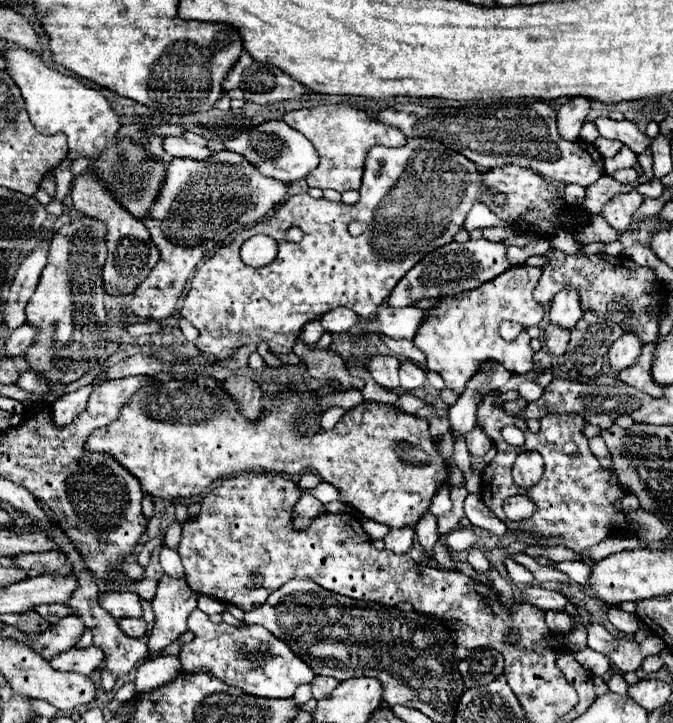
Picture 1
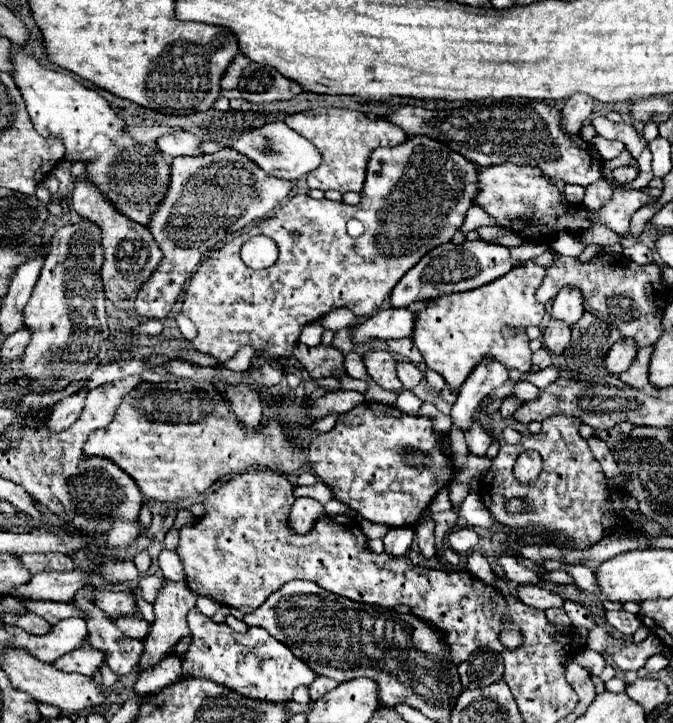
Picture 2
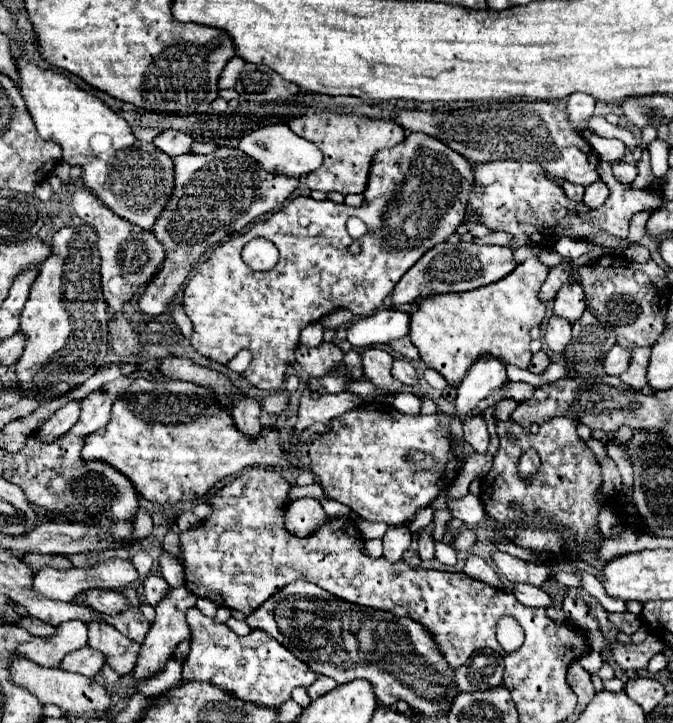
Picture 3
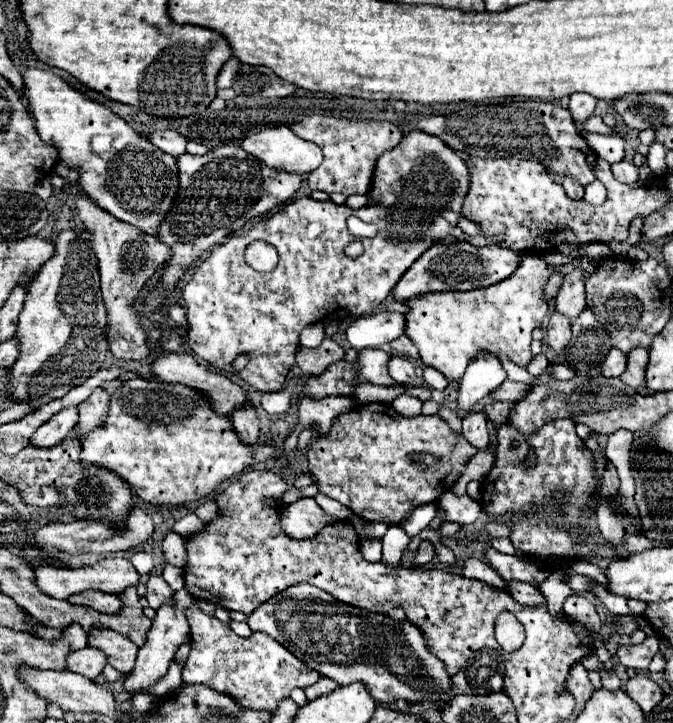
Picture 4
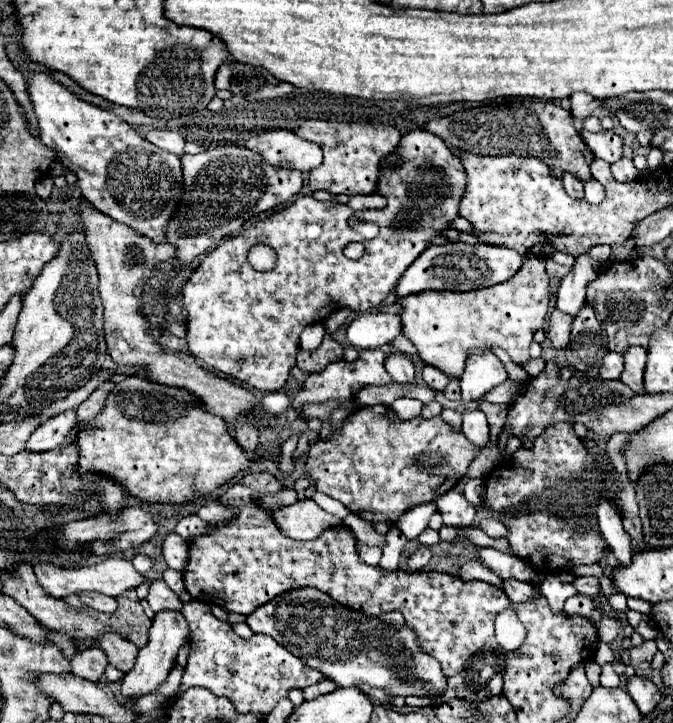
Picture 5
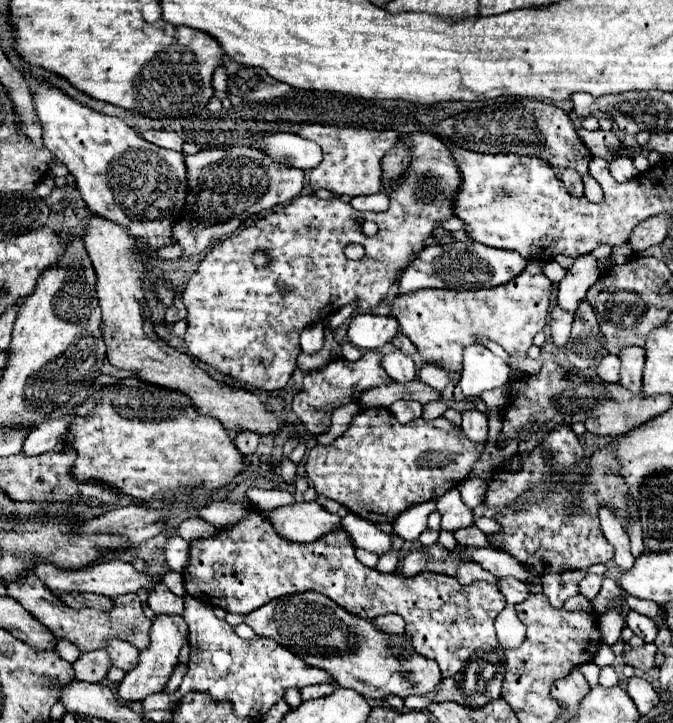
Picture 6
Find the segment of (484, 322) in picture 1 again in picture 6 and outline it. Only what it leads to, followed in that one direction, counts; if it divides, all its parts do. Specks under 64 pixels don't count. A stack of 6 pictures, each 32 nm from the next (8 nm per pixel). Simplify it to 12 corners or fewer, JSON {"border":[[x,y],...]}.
{"border":[[544,264],[500,288],[398,294],[426,362],[462,370],[480,338],[526,358],[546,324]]}

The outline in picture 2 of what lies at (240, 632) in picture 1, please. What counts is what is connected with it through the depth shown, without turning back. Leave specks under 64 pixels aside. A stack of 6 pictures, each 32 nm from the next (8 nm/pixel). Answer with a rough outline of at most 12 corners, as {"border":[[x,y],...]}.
{"border":[[198,608],[184,676],[242,696],[292,698],[316,674],[264,628],[244,634]]}

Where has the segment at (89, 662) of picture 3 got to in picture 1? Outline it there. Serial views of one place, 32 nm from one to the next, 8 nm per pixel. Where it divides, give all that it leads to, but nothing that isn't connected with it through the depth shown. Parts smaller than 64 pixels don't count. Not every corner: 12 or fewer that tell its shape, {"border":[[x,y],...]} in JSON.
{"border":[[96,646],[70,648],[48,662],[56,670],[88,676],[104,662]]}

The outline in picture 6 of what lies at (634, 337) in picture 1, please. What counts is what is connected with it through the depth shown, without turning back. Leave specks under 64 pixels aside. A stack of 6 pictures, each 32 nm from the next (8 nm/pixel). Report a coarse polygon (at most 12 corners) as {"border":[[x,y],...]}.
{"border":[[604,356],[596,374],[604,382],[620,380],[620,356]]}

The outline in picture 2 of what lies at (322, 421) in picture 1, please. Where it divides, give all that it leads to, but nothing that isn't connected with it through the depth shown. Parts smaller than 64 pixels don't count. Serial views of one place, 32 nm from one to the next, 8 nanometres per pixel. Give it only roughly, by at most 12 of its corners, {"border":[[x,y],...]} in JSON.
{"border":[[338,414],[328,415],[312,425],[318,432],[328,432],[334,427]]}

